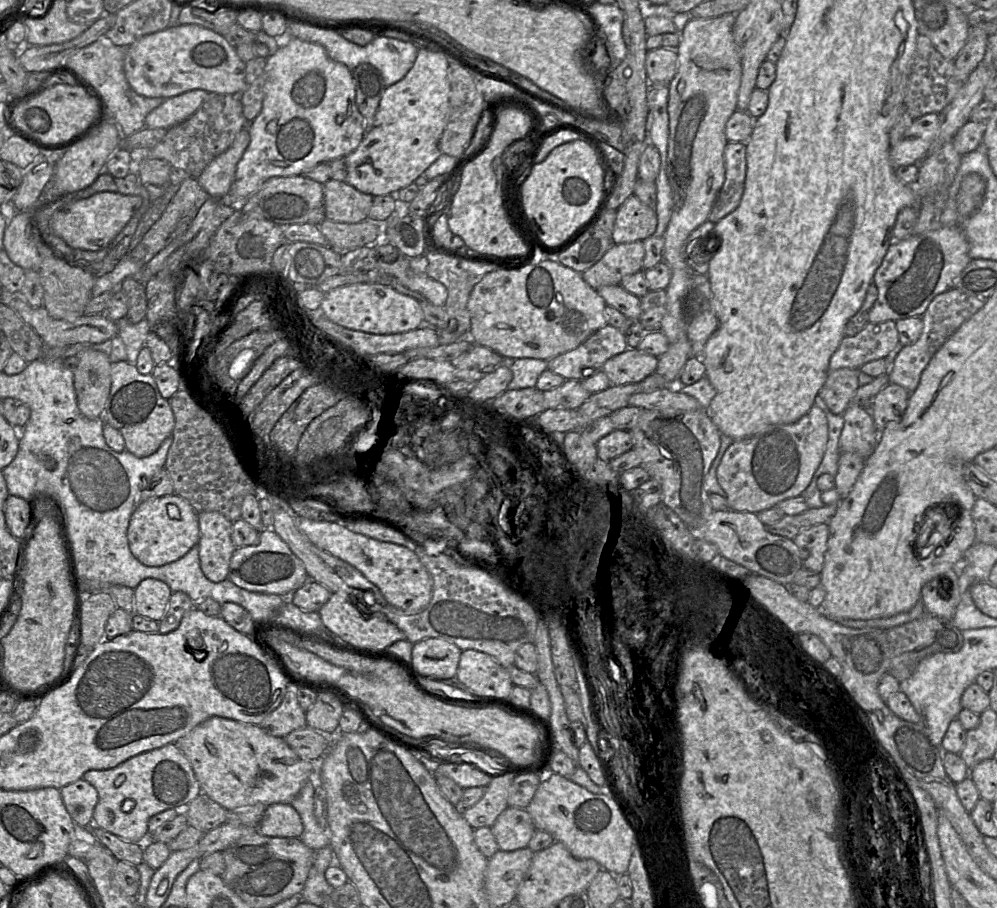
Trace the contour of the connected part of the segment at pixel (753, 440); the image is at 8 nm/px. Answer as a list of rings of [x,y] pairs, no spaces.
[[[816,404],[794,423],[765,428],[754,436],[735,440],[723,454],[716,472],[718,483],[727,494],[730,509],[757,514],[776,506],[785,499],[800,496],[810,484],[819,467],[827,442],[827,417]]]

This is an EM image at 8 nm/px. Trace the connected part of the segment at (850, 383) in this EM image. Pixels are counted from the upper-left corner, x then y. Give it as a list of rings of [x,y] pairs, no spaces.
[[[840,368],[828,372],[827,379],[818,395],[833,414],[843,415],[858,389],[859,369]]]

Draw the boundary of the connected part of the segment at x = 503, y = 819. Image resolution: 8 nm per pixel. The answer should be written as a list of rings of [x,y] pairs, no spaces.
[[[515,807],[506,808],[490,829],[499,850],[505,852],[526,848],[536,831],[526,809]]]

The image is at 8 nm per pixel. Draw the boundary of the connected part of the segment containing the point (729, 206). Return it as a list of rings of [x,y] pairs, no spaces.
[[[729,142],[724,149],[724,162],[725,162],[725,181],[720,189],[718,196],[714,202],[712,210],[709,214],[709,220],[717,223],[726,215],[734,211],[740,204],[746,179],[746,142]]]

